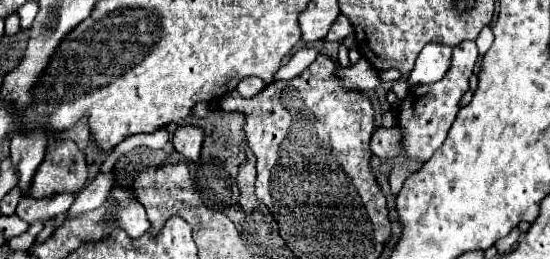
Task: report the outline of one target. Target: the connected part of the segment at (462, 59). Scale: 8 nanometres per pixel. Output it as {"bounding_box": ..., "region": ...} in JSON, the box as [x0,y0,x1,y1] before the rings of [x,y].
{"bounding_box":[380,41,478,177],"region":[[[462,41],[452,51],[452,65],[444,79],[430,83],[430,85],[414,85],[410,87],[406,99],[400,103],[398,111],[398,123],[396,127],[402,133],[400,153],[388,161],[380,161],[380,173],[384,177],[390,177],[392,165],[404,165],[404,163],[426,163],[432,153],[440,147],[440,143],[446,139],[448,129],[452,121],[456,119],[456,113],[460,111],[460,97],[464,91],[468,91],[468,79],[472,75],[472,69],[478,59],[478,47],[474,41]]]}

